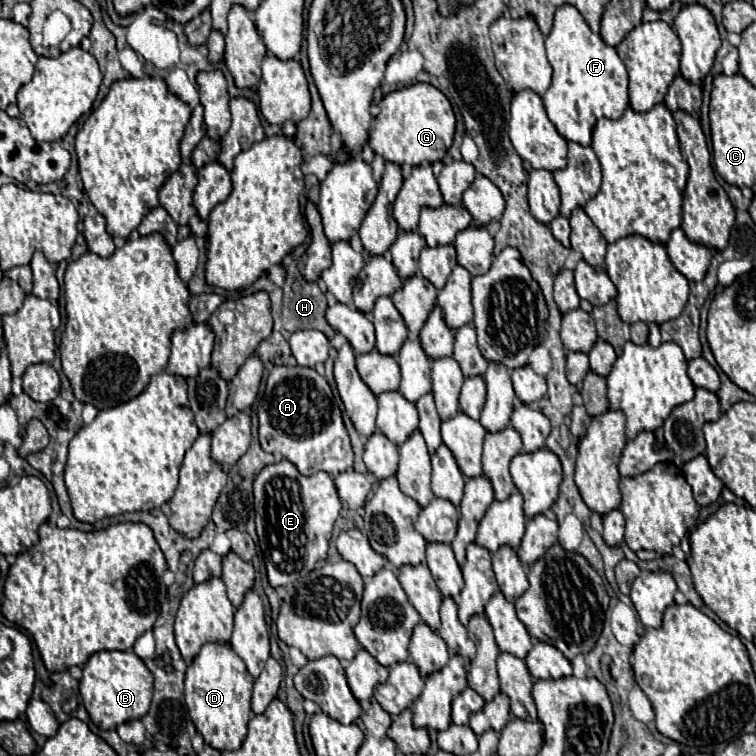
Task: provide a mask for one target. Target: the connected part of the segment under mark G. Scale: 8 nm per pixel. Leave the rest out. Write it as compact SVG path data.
M417 83L411 87L397 89L383 97L379 103L379 117L373 121L369 133L369 145L373 153L381 155L383 161L391 161L397 165L431 165L435 161L443 161L455 133L455 115L449 99L427 83Z

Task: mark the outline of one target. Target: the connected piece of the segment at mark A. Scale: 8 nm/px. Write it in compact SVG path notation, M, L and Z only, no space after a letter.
M273 367L267 377L265 397L259 403L259 441L263 451L281 453L301 475L325 471L343 473L353 465L353 449L341 411L325 377L309 367Z

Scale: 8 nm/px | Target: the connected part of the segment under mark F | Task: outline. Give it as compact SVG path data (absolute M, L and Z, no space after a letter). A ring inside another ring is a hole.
M561 5L555 11L551 33L545 37L545 49L553 67L553 81L543 95L543 105L557 131L583 147L591 145L591 131L597 119L619 119L629 107L627 69L617 49L607 45L599 33L593 33L573 5Z

